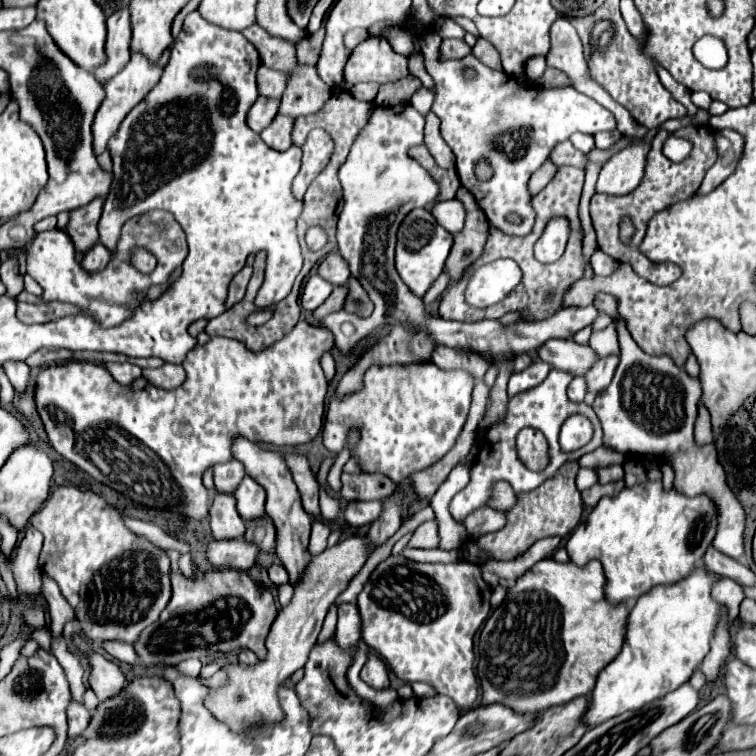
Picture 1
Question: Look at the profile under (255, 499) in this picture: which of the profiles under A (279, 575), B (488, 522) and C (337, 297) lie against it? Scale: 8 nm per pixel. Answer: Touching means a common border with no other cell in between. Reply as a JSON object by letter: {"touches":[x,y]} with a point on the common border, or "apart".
{"A":"apart","B":"apart","C":"apart"}

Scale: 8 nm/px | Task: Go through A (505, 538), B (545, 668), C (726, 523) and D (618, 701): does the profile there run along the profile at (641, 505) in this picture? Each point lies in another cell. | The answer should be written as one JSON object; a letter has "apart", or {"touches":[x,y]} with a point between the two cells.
{"A":{"touches":[577,524]},"B":{"touches":[604,580]},"C":{"touches":[711,501]},"D":{"touches":[666,585]}}

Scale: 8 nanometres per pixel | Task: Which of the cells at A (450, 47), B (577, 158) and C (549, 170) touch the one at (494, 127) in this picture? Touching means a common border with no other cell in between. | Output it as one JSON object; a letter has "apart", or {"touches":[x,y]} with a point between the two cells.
{"A":{"touches":[448,59]},"B":{"touches":[555,145]},"C":{"touches":[531,176]}}

